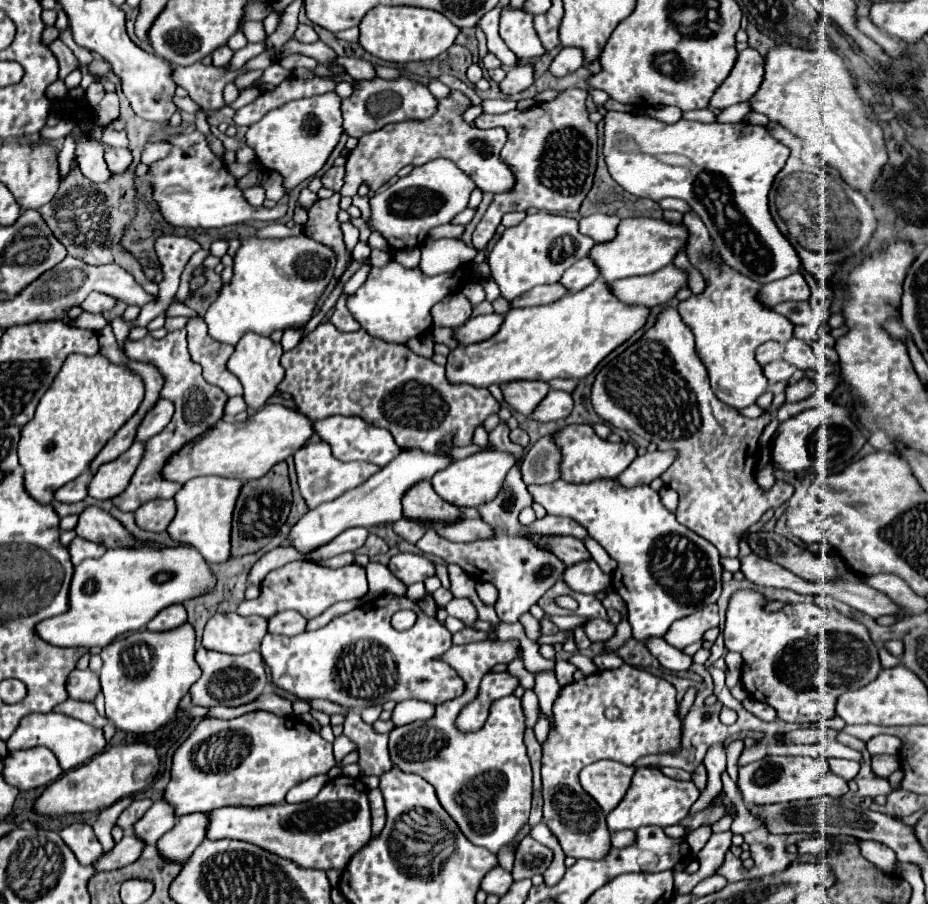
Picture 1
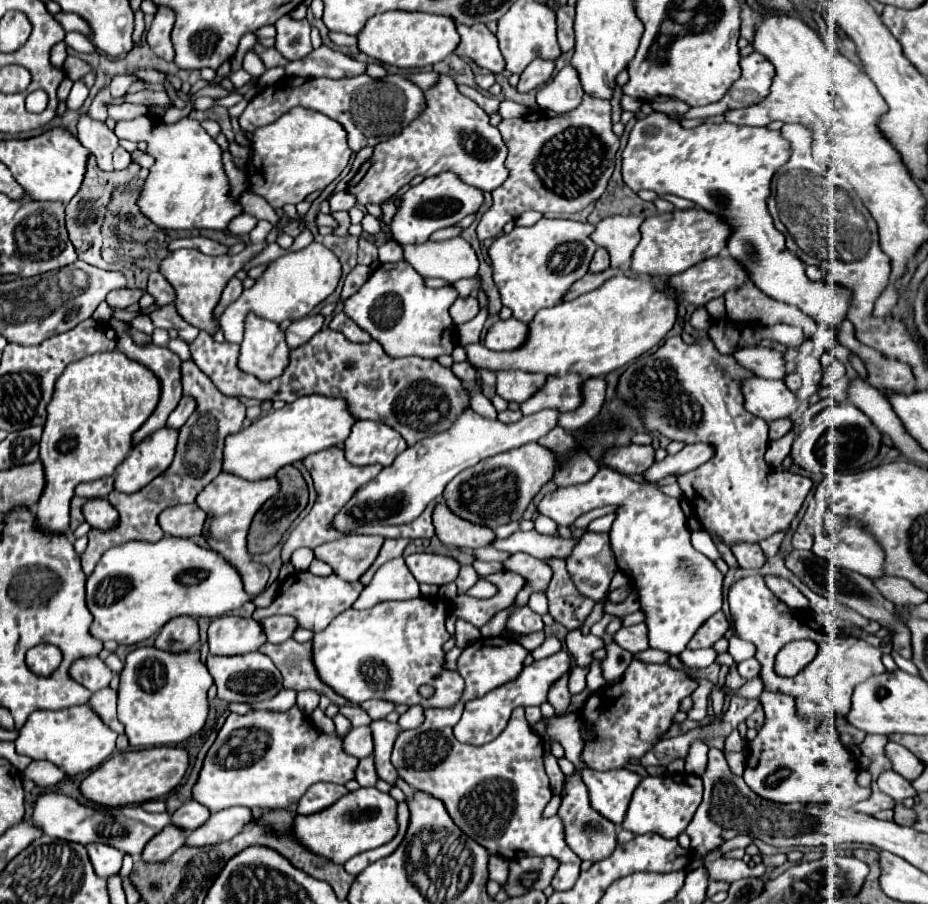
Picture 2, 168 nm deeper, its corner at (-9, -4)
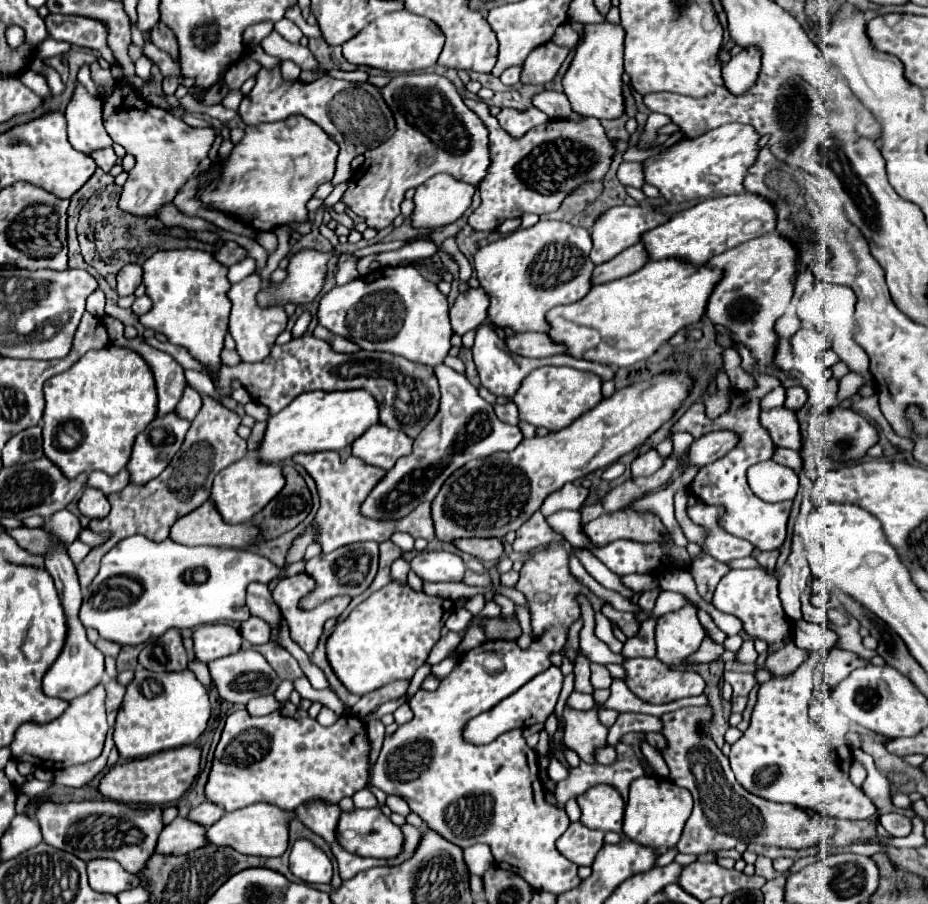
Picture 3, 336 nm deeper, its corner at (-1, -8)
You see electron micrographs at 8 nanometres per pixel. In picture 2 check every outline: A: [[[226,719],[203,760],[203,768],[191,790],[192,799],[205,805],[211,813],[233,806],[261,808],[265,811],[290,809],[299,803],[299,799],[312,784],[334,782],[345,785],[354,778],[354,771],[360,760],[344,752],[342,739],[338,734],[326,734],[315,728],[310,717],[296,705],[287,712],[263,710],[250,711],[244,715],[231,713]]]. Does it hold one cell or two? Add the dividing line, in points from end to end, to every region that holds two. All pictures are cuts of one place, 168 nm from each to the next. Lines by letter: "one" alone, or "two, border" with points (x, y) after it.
A: one

